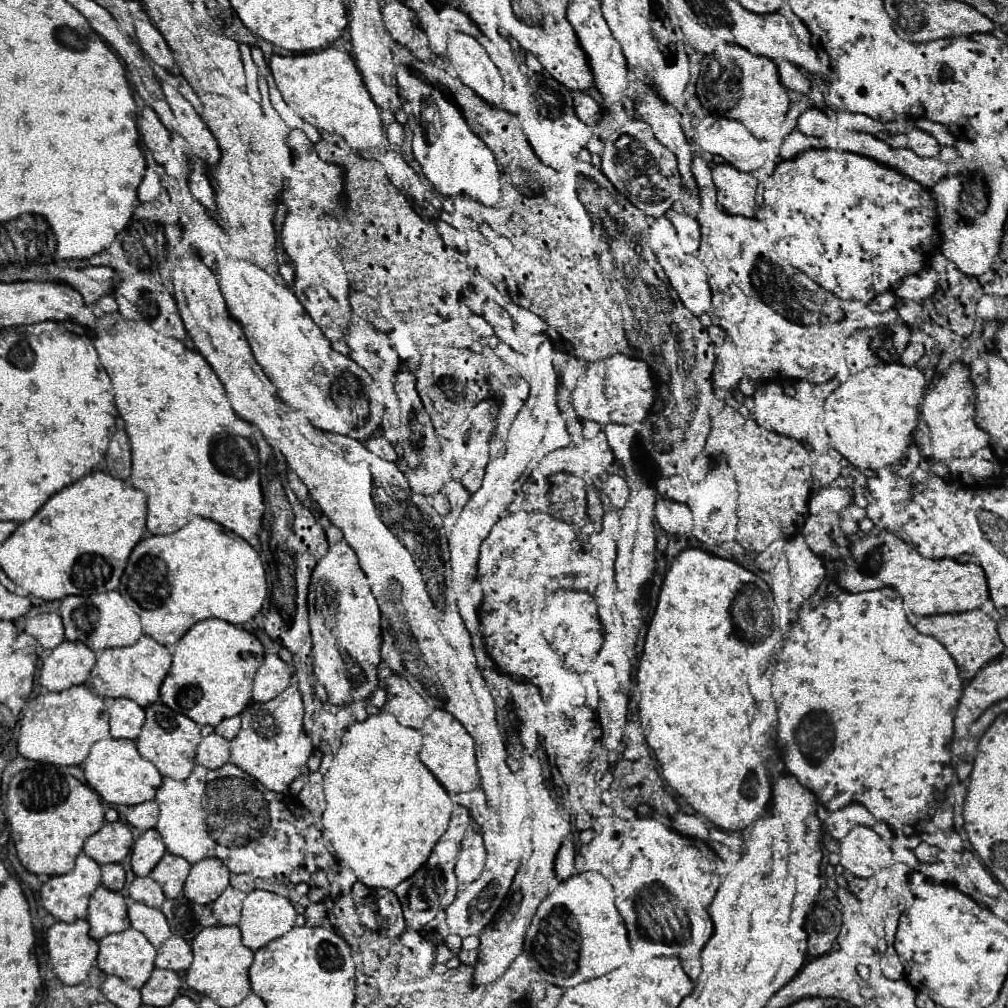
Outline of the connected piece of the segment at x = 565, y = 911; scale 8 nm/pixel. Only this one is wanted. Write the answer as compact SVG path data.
M581 872L559 886L537 908L523 952L545 984L571 988L627 966L631 944L613 904L611 884L597 872Z

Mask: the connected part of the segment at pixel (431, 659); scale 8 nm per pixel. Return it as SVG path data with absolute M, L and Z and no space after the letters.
M195 256L179 258L173 266L171 280L173 280L173 290L175 290L175 300L179 306L181 320L191 340L195 342L199 354L203 350L201 356L207 360L207 364L223 384L231 408L243 420L253 422L263 434L263 438L267 440L267 444L277 448L283 454L291 470L303 480L309 494L321 506L325 516L343 532L343 540L355 550L359 558L359 566L367 576L381 610L381 658L393 672L397 672L407 680L407 684L425 700L429 710L433 708L447 710L455 720L461 722L465 732L469 732L469 736L473 738L475 754L477 754L477 770L479 770L479 786L483 788L491 808L491 816L483 828L489 832L499 832L513 840L521 840L523 846L523 834L527 830L527 816L529 816L527 804L535 796L541 778L523 778L524 783L521 788L521 784L517 782L517 778L507 766L507 752L503 748L497 720L495 720L495 704L491 694L483 686L481 674L475 670L475 658L471 654L471 636L463 626L463 620L457 612L457 600L453 600L453 590L449 588L449 576L451 576L449 542L447 542L449 536L443 530L441 516L431 506L429 496L411 492L405 480L405 472L401 472L401 468L395 462L385 462L373 452L369 452L365 442L355 440L351 436L321 432L313 428L309 420L301 416L301 412L293 412L293 408L277 400L273 382L265 376L263 368L253 358L249 342L241 332L241 326L227 314L225 300L217 284L217 274L209 264L205 264Z

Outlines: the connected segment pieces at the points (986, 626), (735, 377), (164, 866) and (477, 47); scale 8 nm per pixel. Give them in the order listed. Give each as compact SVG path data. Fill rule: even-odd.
M983 612L929 616L929 618L921 618L915 628L923 636L933 636L937 642L945 646L945 650L951 654L951 658L959 668L961 680L971 680L981 668L985 668L985 664L991 664L993 660L1005 654L1005 648L997 636L997 624Z
M729 340L715 350L713 368L711 368L711 384L717 390L731 392L741 382L741 362L737 360L733 344Z
M167 852L159 864L155 866L155 870L151 872L151 878L157 880L161 886L163 886L163 892L167 898L175 900L179 898L181 890L183 890L183 884L185 884L185 878L189 874L189 862L181 856L173 856L171 852Z
M457 34L449 40L447 56L457 78L473 90L481 100L499 106L503 80L501 72L491 64L485 48L467 34Z

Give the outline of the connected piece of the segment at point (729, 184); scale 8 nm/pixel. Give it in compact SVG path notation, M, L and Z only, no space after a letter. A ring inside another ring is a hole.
M729 164L713 168L713 180L719 190L719 204L729 214L755 216L759 180L751 172L739 172Z

